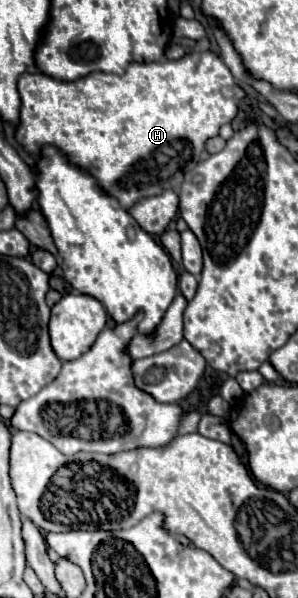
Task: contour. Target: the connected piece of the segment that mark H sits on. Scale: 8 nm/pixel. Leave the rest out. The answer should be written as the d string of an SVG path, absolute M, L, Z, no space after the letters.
M210 50L190 52L180 60L164 62L132 62L124 74L94 72L76 82L54 80L46 74L22 74L18 82L22 98L20 126L16 130L18 142L30 154L40 154L44 144L60 148L70 162L86 168L102 186L118 198L122 208L130 208L138 198L160 194L162 190L178 190L184 174L194 170L206 142L220 134L224 124L230 124L246 92L236 84L232 72L222 58Z

